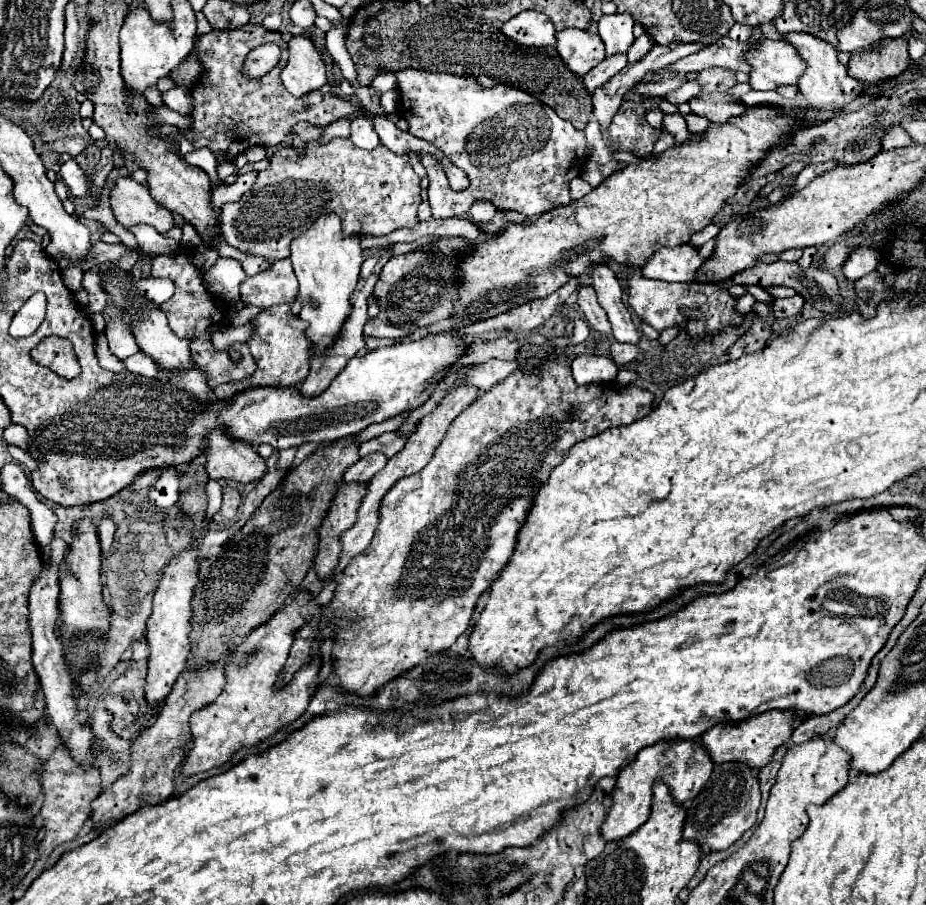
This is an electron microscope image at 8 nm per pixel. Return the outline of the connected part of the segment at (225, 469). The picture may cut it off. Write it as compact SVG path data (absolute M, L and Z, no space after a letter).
M224 426L208 430L204 438L204 456L208 478L230 478L246 484L260 480L266 472L266 464L254 448L244 440L228 436Z

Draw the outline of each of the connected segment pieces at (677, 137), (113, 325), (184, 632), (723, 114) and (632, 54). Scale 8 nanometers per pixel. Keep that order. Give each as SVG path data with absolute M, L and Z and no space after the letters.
M672 114L664 118L664 128L670 136L674 136L674 146L682 146L690 140L690 132L686 128L686 120L680 114Z
M118 314L114 318L108 320L106 324L106 330L104 330L106 338L108 338L108 346L110 346L110 352L120 358L120 360L126 360L128 356L136 354L140 348L138 344L134 342L134 336L130 332L130 324L128 324L128 316L126 314Z
M184 550L180 556L176 556L168 568L164 568L164 576L156 588L154 594L154 606L152 614L146 624L146 640L150 646L150 658L148 658L148 676L146 676L146 704L150 710L160 710L162 700L168 698L172 692L180 672L186 668L186 660L190 656L190 600L194 596L196 588L196 552Z
M700 92L690 102L690 110L698 116L708 118L714 124L724 124L730 120L730 116L740 116L748 110L748 106L740 100L730 100L722 96L706 96L706 92Z
M642 34L640 38L636 38L634 40L634 44L630 46L630 50L628 50L628 64L636 64L638 60L642 60L648 52L650 52L650 48L654 46L654 40L650 40L650 36L646 36L646 34Z

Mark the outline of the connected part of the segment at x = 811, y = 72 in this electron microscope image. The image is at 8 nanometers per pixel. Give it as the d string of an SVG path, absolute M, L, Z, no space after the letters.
M800 32L786 34L786 40L790 40L798 48L798 54L808 62L806 72L800 76L798 88L806 96L810 108L832 106L832 108L844 110L846 104L852 104L854 102L854 88L860 88L862 84L856 82L852 76L846 74L846 66L838 60L838 50L834 46L826 44L824 40L818 40L816 36L800 34Z

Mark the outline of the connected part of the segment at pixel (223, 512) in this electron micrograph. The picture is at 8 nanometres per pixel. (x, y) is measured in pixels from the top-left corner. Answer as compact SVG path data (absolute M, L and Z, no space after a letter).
M222 486L222 508L212 516L214 522L230 522L236 516L236 510L240 506L240 494L234 486Z

